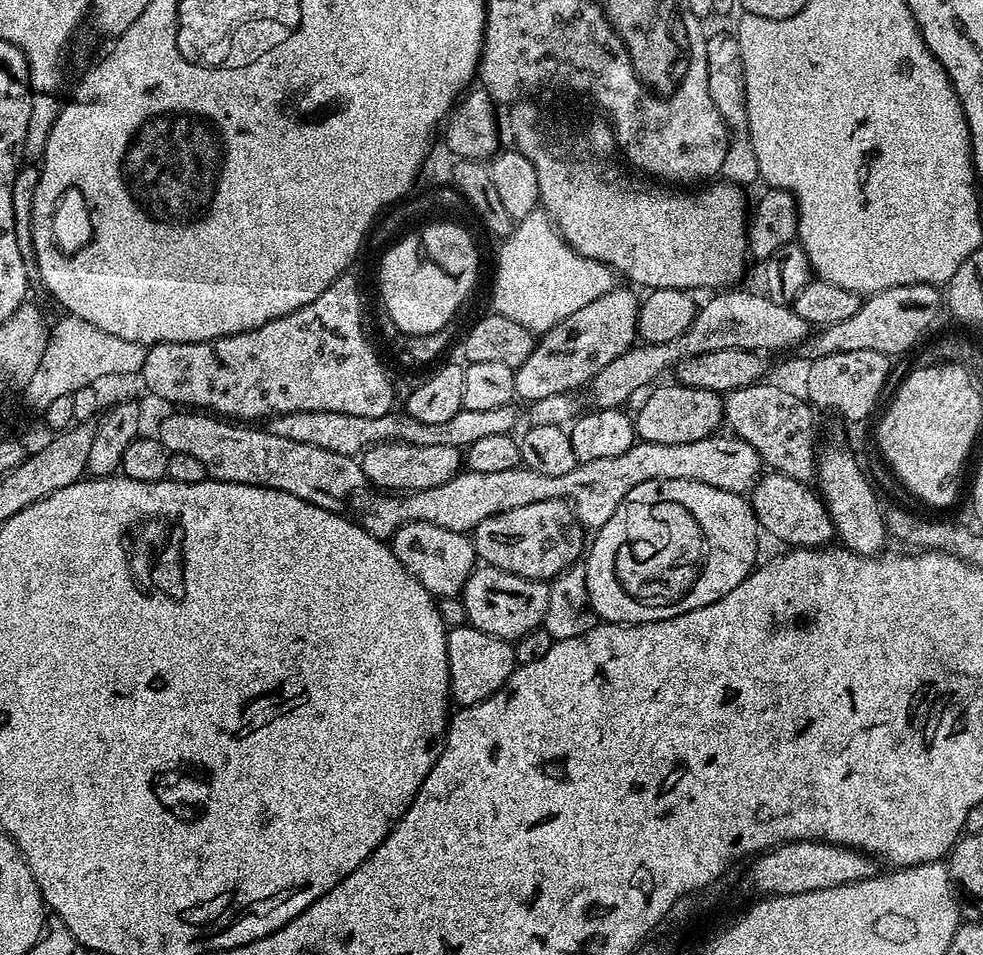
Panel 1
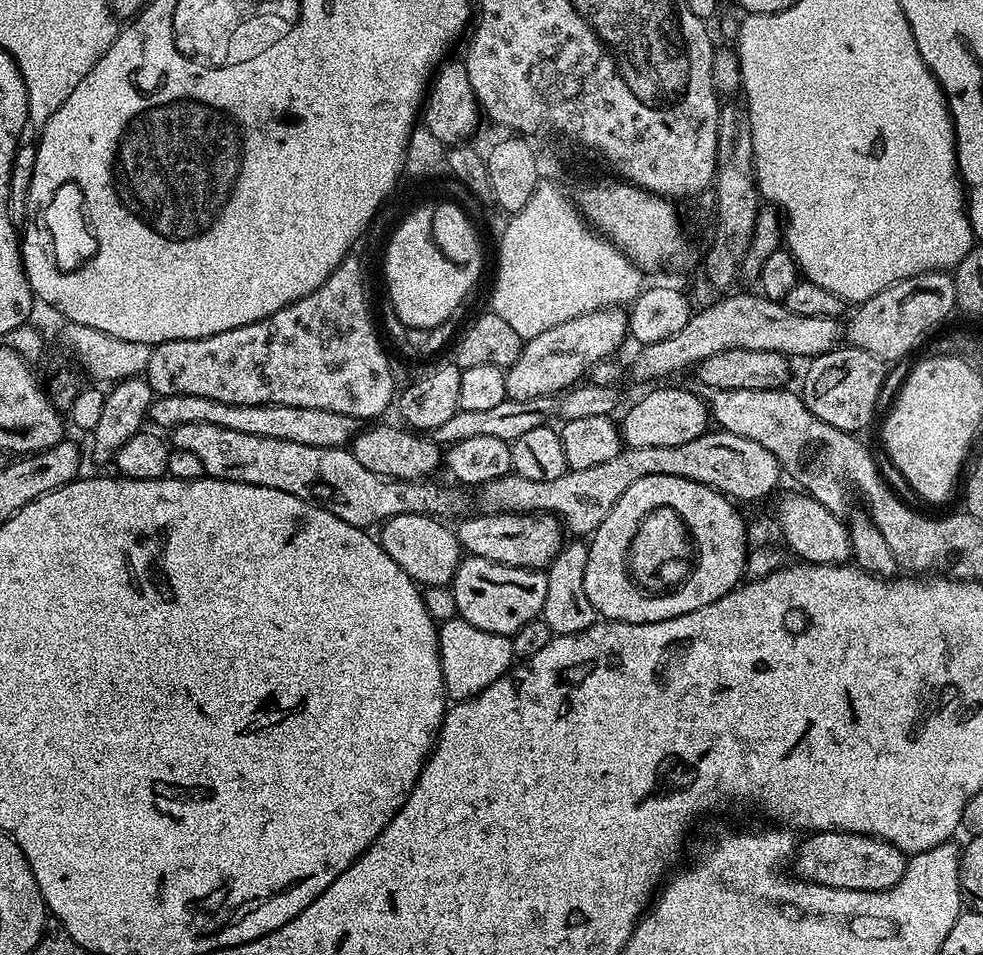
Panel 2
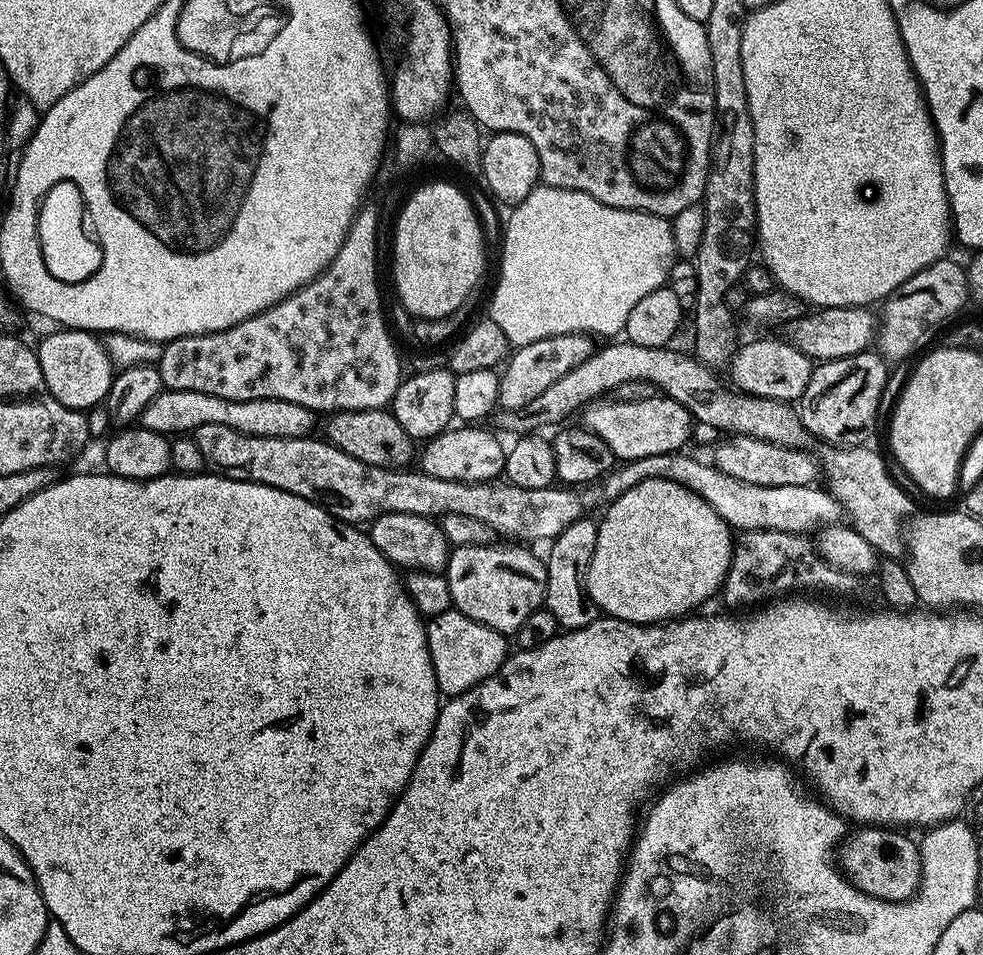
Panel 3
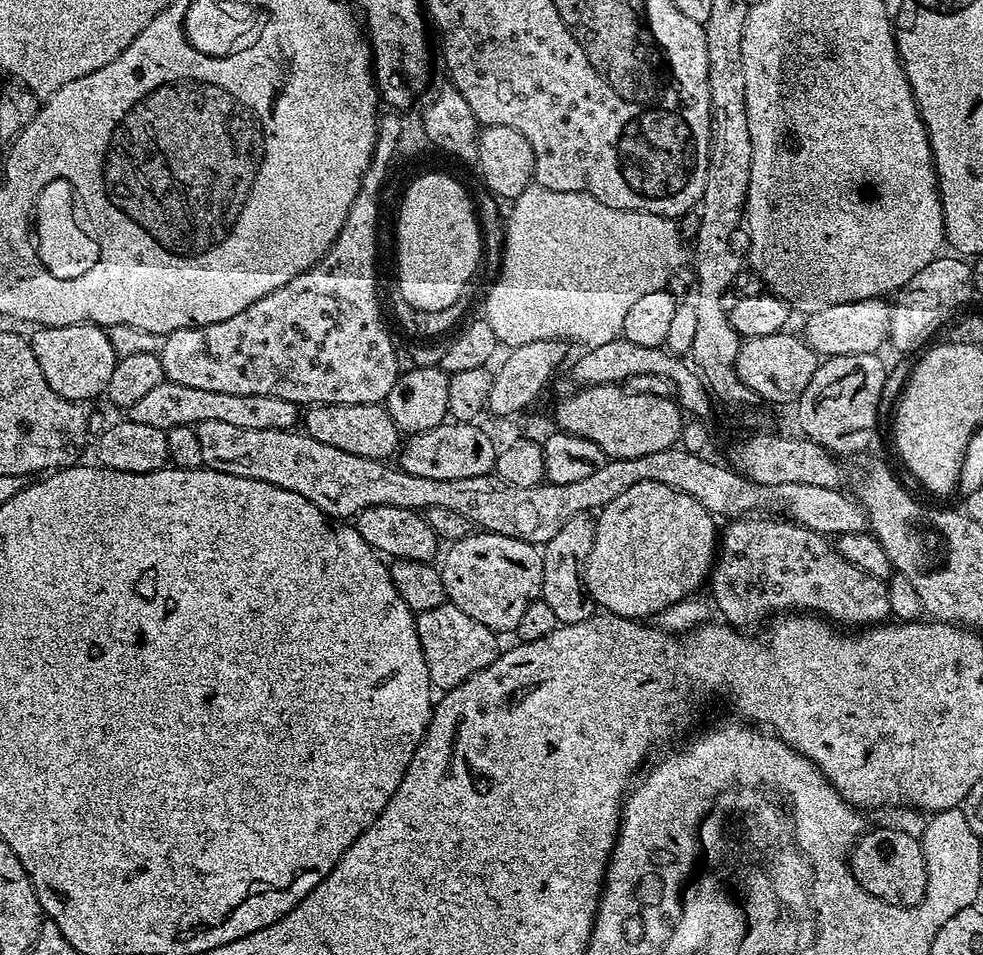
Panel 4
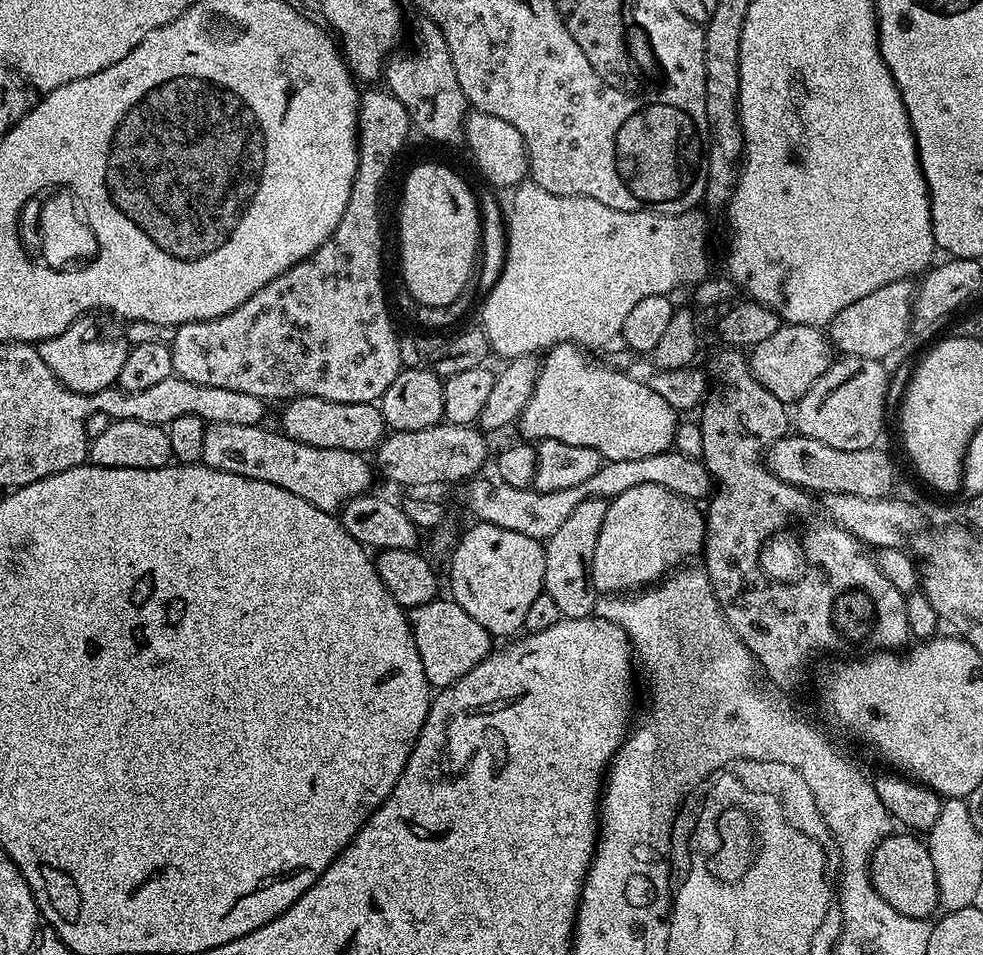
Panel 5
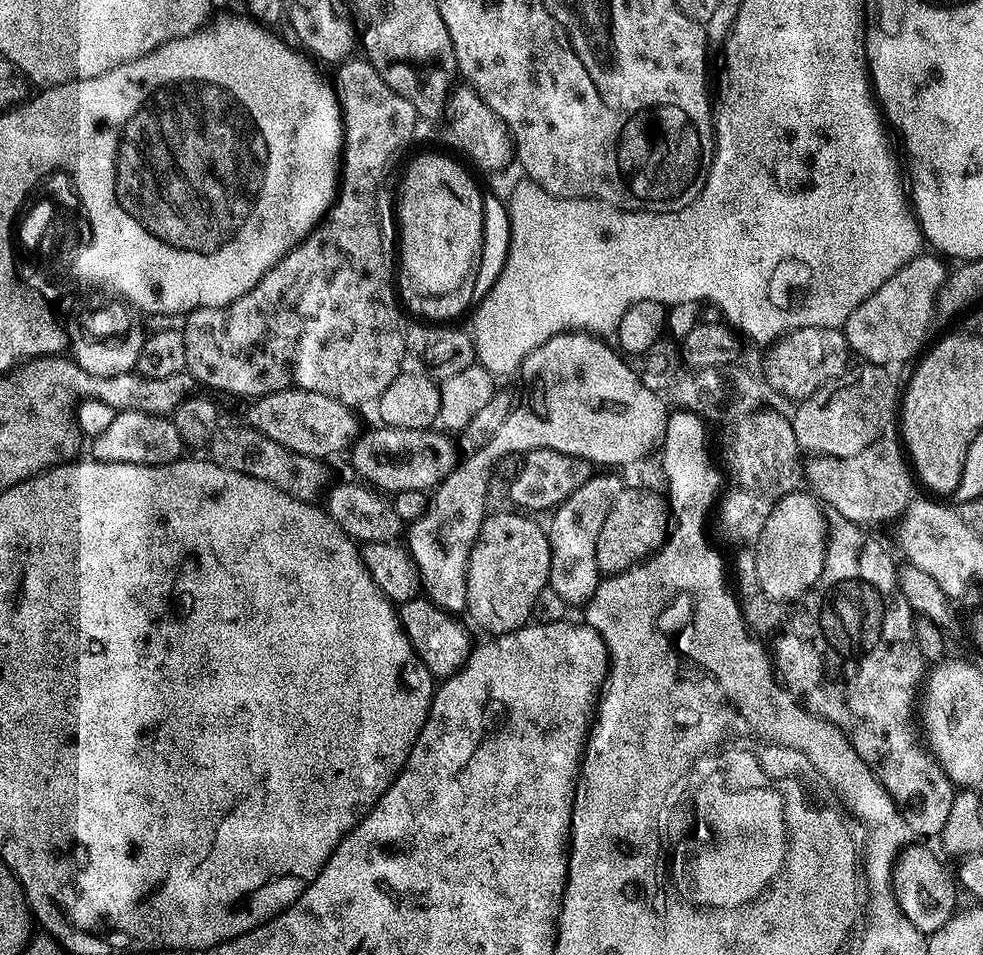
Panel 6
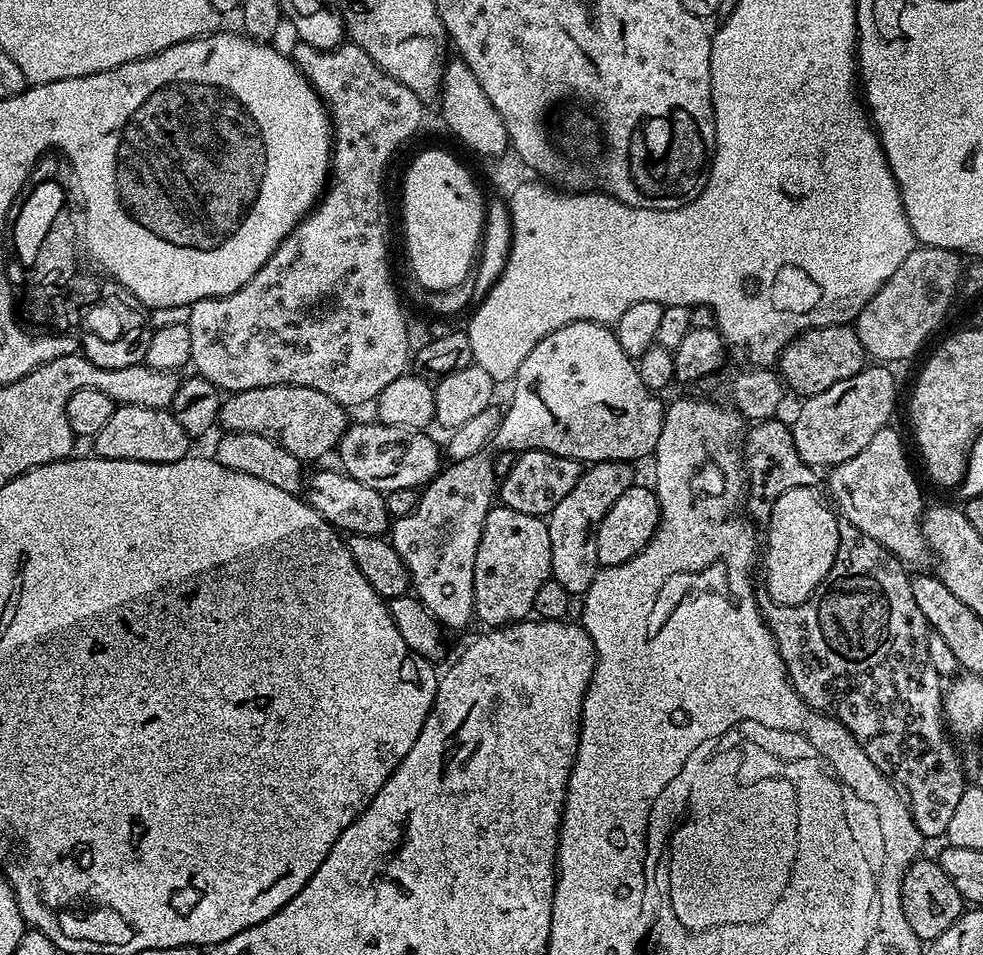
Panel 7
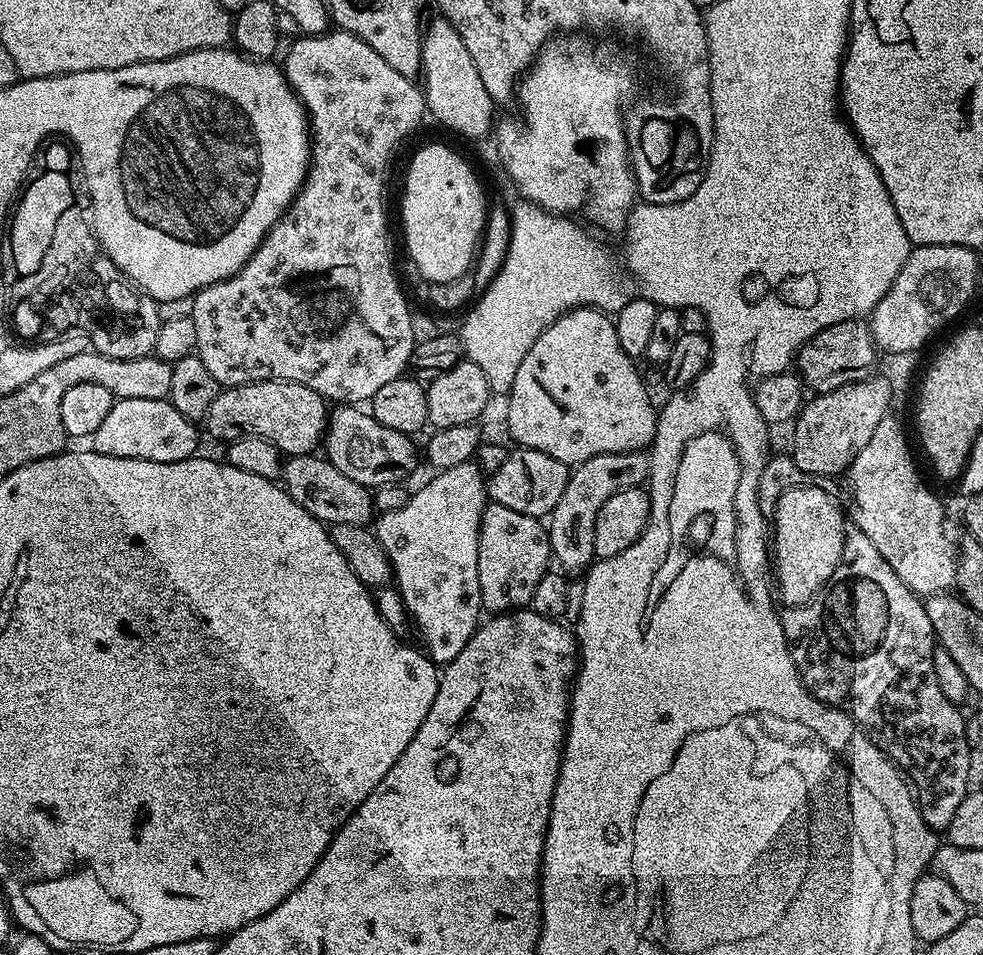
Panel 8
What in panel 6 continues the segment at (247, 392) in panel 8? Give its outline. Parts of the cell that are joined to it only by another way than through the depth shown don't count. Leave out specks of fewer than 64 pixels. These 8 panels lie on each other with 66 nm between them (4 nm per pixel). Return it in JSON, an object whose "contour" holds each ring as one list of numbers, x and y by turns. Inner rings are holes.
{"contour":[[287,388,274,394,253,399,248,408,247,427,261,432,266,438,294,450,298,454,313,456,327,461,340,451,351,449,357,436,361,435,360,420,349,405,338,402,326,394,318,394,301,388]]}

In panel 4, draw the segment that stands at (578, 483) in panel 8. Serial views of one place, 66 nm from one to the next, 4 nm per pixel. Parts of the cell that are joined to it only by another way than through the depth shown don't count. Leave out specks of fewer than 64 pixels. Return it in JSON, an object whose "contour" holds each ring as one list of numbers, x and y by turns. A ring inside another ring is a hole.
{"contour":[[591,515,575,516,558,530,558,534,554,534,554,538,550,538,548,544,543,545,540,596,546,606,552,607,560,625,586,622,586,618,597,615,597,605,584,585,584,567,590,558,590,550,594,550,595,533,596,521]]}

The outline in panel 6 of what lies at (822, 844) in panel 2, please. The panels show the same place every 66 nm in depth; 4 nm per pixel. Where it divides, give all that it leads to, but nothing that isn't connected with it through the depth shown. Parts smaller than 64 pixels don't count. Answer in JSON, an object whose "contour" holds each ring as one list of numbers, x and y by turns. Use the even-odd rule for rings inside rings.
{"contour":[[912,842,901,848,892,865,892,893,902,914,920,932,931,934,946,926,948,919,958,911,958,903,956,904,958,884,953,873,952,876,948,873,947,866,930,849,923,848,920,844,923,843]]}

